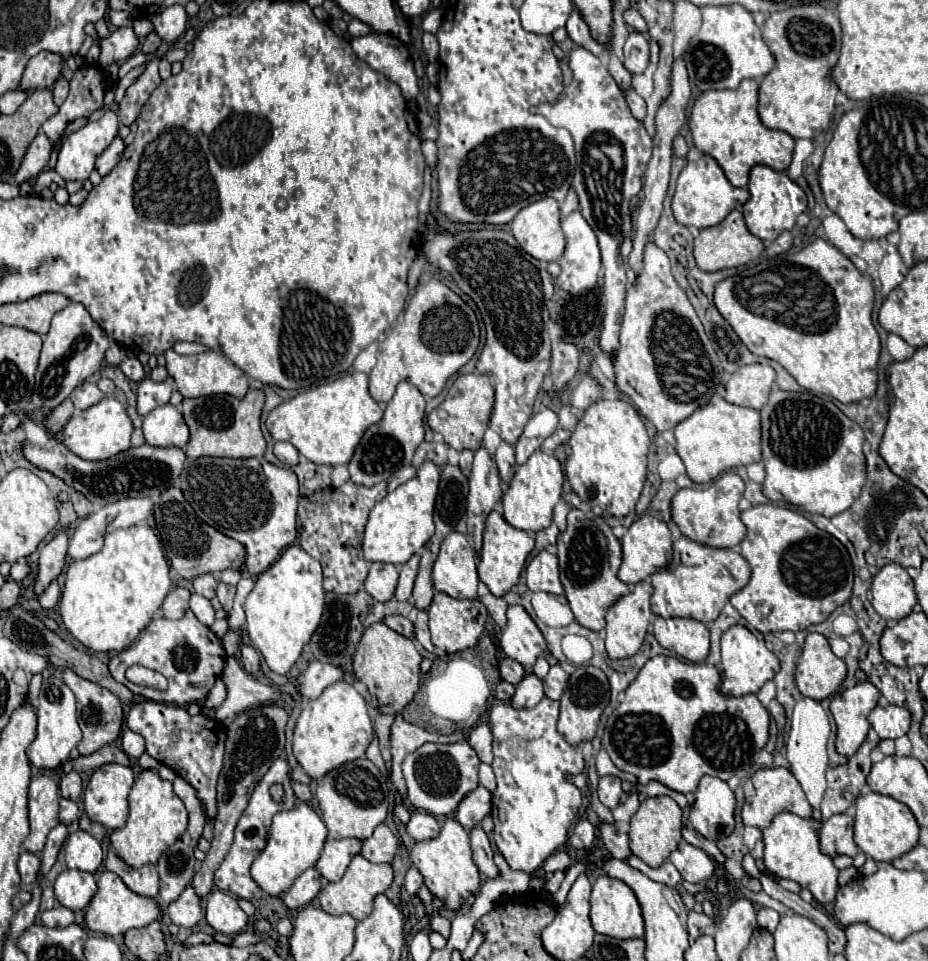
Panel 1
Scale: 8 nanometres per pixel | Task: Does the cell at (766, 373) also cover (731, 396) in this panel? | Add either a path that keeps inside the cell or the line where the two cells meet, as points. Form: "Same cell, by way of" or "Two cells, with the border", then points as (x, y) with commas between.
Same cell, by way of (750, 385)

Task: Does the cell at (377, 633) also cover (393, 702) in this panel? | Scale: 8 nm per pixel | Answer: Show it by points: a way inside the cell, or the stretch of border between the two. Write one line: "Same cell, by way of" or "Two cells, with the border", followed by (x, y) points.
Same cell, by way of (377, 657), (392, 701)

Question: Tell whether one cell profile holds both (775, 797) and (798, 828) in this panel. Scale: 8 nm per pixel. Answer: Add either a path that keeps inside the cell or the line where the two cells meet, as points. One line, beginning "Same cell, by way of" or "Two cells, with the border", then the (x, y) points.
Two cells, with the border (761, 829), (767, 828), (772, 823), (774, 816), (782, 812), (791, 812), (805, 819), (812, 817)

